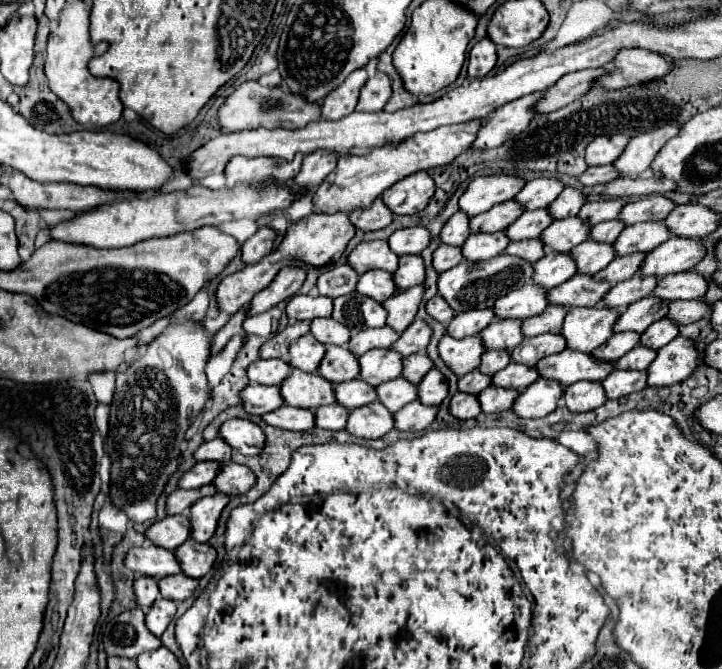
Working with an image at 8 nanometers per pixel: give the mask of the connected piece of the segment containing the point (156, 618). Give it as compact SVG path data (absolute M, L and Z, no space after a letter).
M162 597L156 599L156 603L152 605L150 613L146 615L148 629L150 629L156 637L160 637L160 635L166 631L168 623L174 619L174 615L176 615L176 603L174 603L174 601L162 599Z

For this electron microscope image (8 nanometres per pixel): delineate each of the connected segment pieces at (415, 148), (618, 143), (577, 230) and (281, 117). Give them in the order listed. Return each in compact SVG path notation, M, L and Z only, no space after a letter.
M480 121L472 123L460 123L460 125L450 125L450 127L440 127L430 133L418 133L410 139L404 139L402 143L386 143L382 147L374 147L368 155L340 155L336 171L324 179L324 183L314 191L312 203L314 203L314 213L350 213L354 209L368 209L374 199L378 199L386 189L390 189L394 183L400 179L430 169L430 167L440 167L450 163L456 155L466 151L472 141L476 139L476 133L480 129Z
M616 133L616 135L600 135L586 147L586 163L588 165L610 165L614 163L620 153L626 149L630 137Z
M568 217L554 221L542 235L542 243L558 253L568 253L572 247L584 243L590 237L590 225L580 217Z
M256 81L242 83L218 111L222 131L252 131L252 129L296 129L308 121L320 119L320 107L316 103L304 103L298 95L292 95L284 87L260 87Z

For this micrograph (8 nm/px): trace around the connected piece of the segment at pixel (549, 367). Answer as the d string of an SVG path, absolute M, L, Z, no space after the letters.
M564 349L556 355L544 357L536 365L540 377L560 381L564 387L576 381L602 381L614 371L614 363L592 357L590 353L582 353L576 349Z

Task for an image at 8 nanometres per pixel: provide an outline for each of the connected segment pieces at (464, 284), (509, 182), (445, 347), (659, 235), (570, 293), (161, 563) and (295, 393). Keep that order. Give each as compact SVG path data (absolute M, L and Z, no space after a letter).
M500 253L500 255L486 259L486 261L480 261L480 263L462 261L460 265L440 273L438 293L448 301L448 305L456 313L458 311L470 311L470 309L488 309L506 293L528 283L534 275L532 267L534 267L532 263L528 263L520 257L514 257L514 255L506 255L506 253Z
M482 175L476 177L460 197L460 209L470 217L488 211L492 205L514 199L526 181L516 175Z
M446 335L440 341L438 351L440 351L440 357L444 359L444 363L456 375L462 377L480 367L480 357L486 349L484 349L480 335L472 335L472 337L464 337L464 339L454 339L454 337Z
M646 221L646 223L634 223L626 227L624 233L616 239L616 255L628 255L628 253L650 253L654 247L662 245L672 237L672 231L662 221Z
M574 275L560 287L548 291L548 301L552 305L564 307L596 307L608 293L610 283L596 281L592 275Z
M152 543L130 549L126 555L126 567L140 575L152 575L154 579L164 579L166 575L182 571L172 551L164 551Z
M294 369L288 379L284 379L284 387L280 385L280 393L286 405L302 407L302 409L316 409L322 405L336 403L334 383L326 381L320 375L304 373Z

